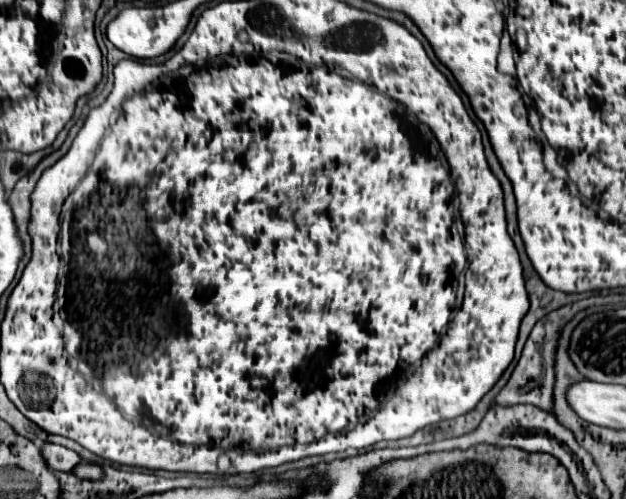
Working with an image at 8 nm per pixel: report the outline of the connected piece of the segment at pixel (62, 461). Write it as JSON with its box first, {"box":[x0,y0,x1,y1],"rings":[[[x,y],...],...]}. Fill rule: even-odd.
{"box":[41,443,81,471],"rings":[[[43,443],[41,449],[47,455],[49,465],[57,471],[71,471],[77,463],[81,463],[81,457],[75,451],[67,449],[67,447],[53,445],[53,443]]]}

